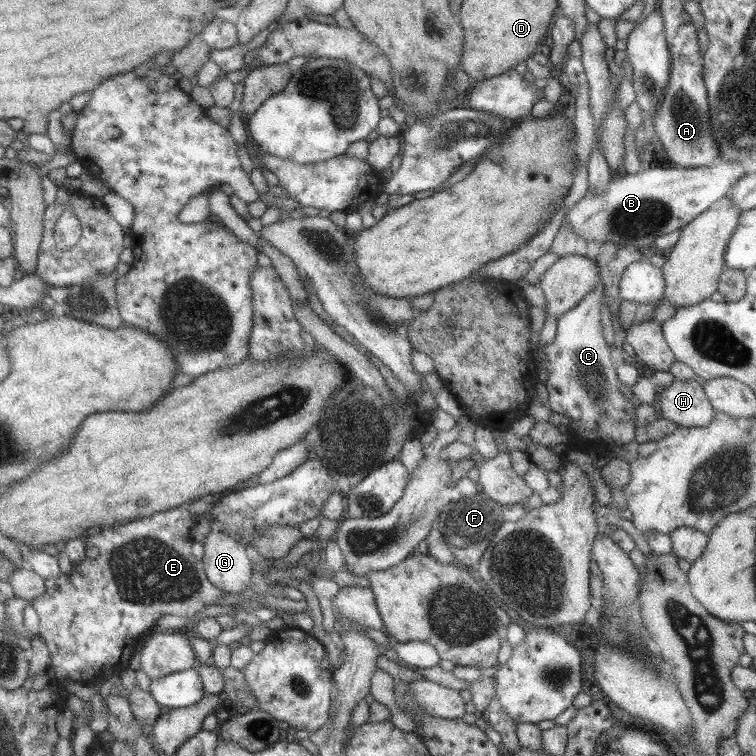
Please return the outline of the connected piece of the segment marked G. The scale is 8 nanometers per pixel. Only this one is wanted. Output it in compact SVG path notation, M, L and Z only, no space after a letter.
M209 531L202 544L204 554L201 561L203 572L205 577L209 579L209 583L215 585L223 593L242 594L244 591L251 590L250 576L253 564L247 558L244 546L221 531Z

